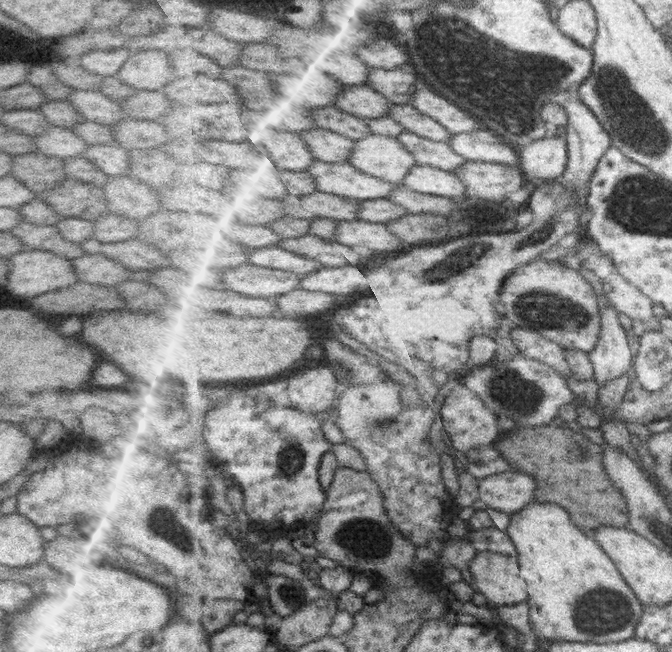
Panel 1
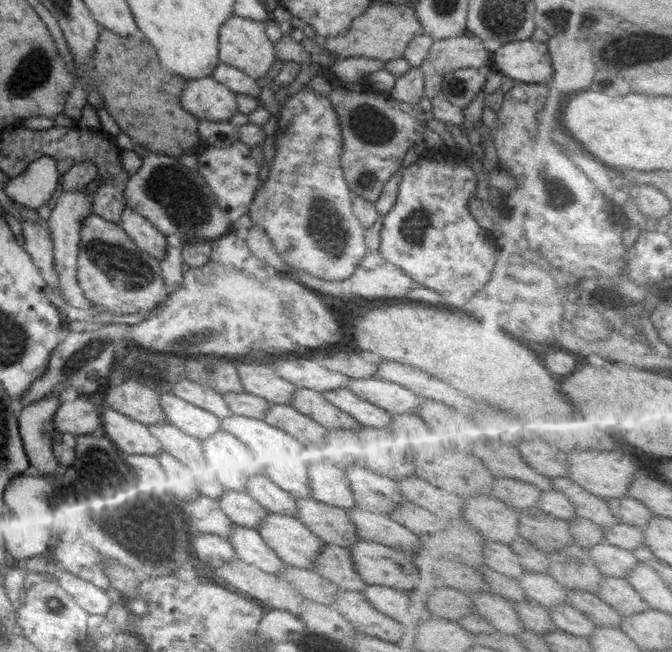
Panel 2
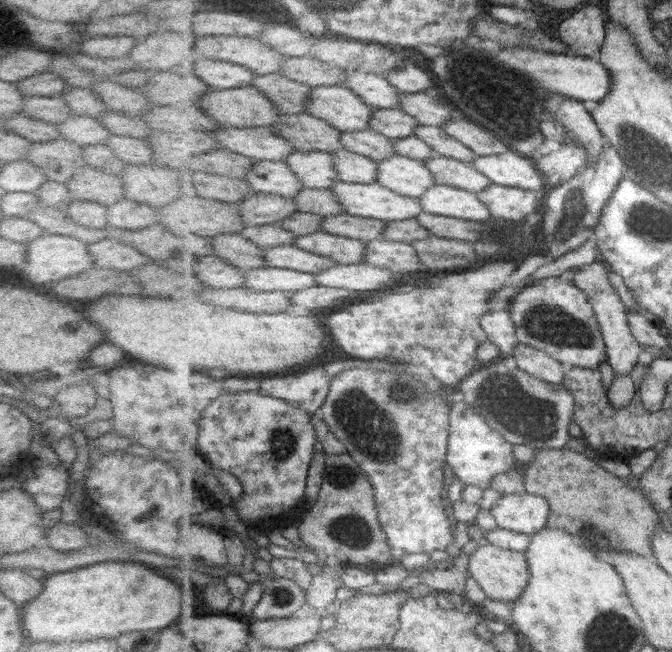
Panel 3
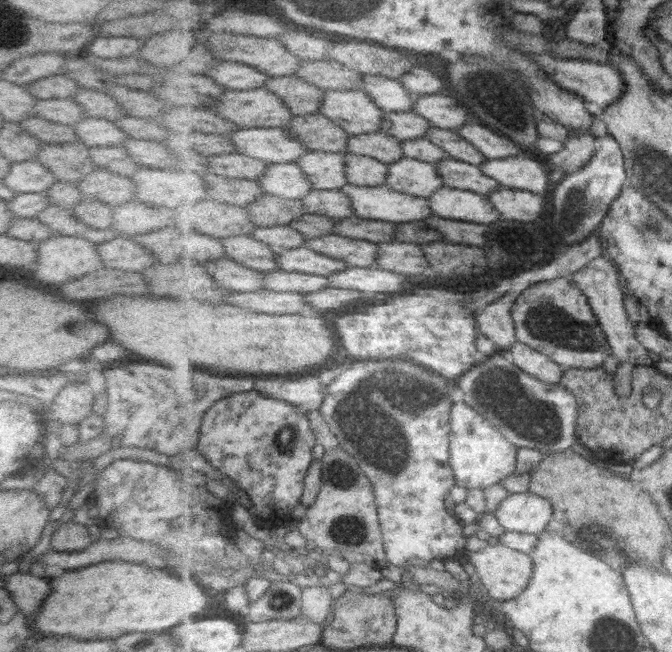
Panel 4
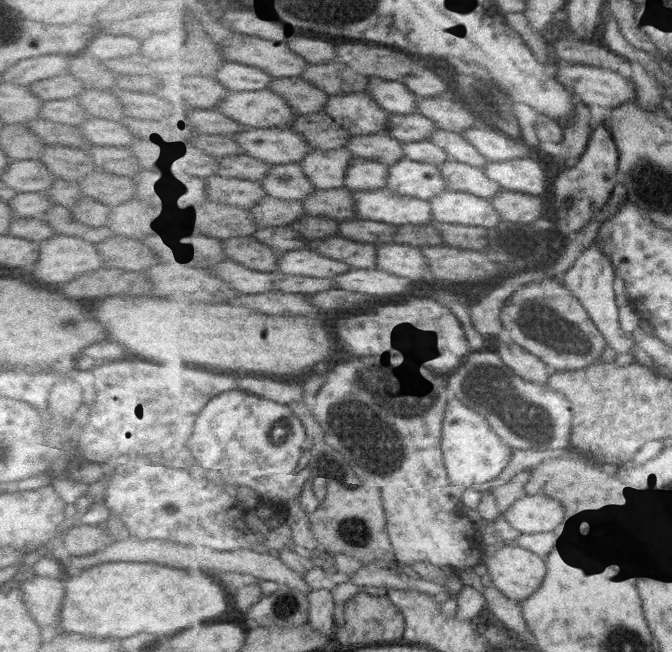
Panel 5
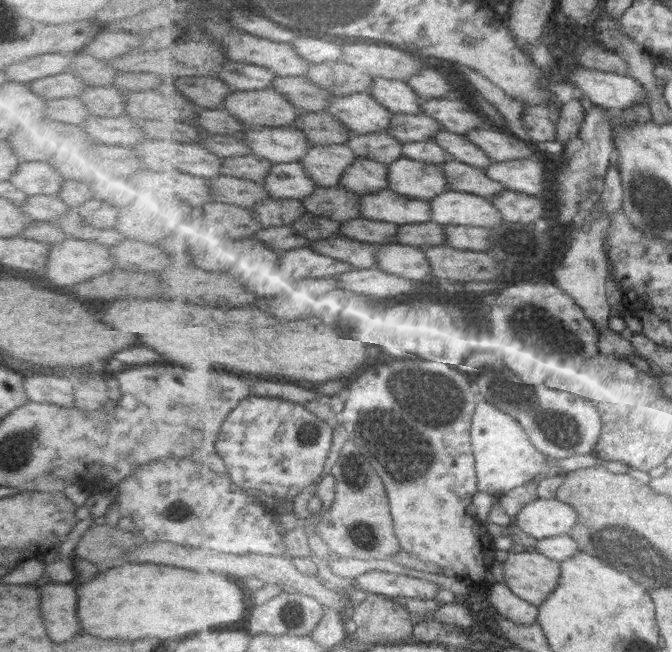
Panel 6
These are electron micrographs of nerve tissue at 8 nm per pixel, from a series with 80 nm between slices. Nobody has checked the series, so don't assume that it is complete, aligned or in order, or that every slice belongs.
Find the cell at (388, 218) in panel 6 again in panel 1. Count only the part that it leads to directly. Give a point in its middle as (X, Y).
(343, 180)

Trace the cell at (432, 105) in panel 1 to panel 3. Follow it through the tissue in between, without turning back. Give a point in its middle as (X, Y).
(482, 142)

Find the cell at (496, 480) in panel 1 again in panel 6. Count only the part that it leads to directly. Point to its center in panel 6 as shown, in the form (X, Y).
(543, 519)

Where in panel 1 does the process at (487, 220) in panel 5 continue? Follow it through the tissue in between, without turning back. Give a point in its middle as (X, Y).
(423, 179)

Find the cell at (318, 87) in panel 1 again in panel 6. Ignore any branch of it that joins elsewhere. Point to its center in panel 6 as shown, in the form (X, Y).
(361, 113)

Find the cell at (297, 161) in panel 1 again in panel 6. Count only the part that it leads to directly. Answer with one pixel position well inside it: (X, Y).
(326, 165)

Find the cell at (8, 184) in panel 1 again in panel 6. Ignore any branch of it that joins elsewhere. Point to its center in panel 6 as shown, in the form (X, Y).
(35, 179)

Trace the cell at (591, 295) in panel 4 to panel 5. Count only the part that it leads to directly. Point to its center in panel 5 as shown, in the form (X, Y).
(592, 279)

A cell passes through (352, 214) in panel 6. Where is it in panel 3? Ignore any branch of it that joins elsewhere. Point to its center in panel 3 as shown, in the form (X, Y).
(323, 202)

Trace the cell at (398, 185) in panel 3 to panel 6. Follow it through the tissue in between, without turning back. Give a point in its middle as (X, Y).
(417, 180)

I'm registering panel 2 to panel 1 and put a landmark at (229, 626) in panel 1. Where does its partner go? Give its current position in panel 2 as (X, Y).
(524, 78)

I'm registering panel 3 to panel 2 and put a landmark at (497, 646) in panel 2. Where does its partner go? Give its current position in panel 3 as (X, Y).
(97, 61)

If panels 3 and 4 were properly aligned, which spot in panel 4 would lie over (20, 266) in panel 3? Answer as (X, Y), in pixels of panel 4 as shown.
(20, 266)

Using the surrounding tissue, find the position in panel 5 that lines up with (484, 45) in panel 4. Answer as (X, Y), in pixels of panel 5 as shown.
(475, 44)

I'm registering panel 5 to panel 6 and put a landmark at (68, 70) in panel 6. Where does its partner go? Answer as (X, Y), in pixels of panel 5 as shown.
(77, 73)

